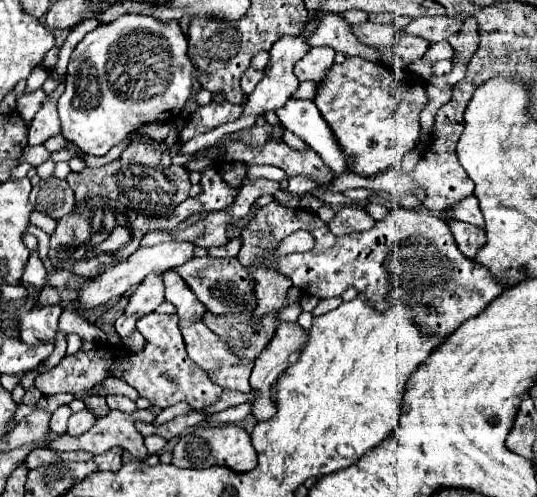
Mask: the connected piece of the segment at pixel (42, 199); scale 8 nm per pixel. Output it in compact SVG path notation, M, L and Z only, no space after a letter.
M49 177L35 185L29 201L39 213L49 215L51 219L61 219L75 209L73 189L67 185L67 181L57 177Z

